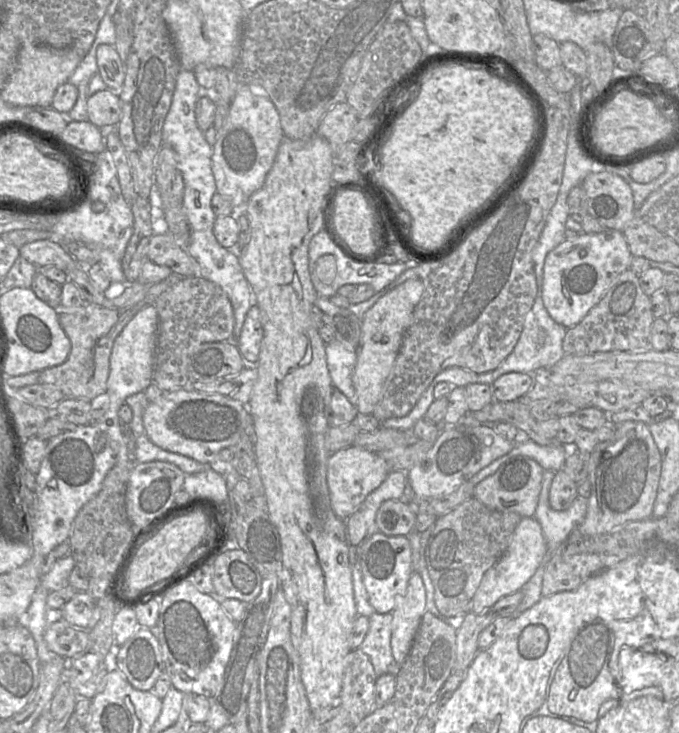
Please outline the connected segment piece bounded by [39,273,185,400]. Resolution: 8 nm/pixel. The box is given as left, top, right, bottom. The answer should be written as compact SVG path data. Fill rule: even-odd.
M171 273L165 280L152 284L144 299L132 305L106 308L96 304L84 304L79 308L66 308L65 313L59 315L59 322L71 342L70 354L63 364L41 371L39 383L55 385L65 398L77 400L92 400L106 393L110 355L115 339L141 309L153 305L162 293L182 278L185 277Z

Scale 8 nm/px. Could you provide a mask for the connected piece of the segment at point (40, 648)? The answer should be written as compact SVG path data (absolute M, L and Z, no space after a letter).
M39 585L32 596L28 609L17 621L18 624L26 627L33 636L36 644L40 664L48 662L54 656L44 640L44 633L52 620L52 613L46 605L49 592Z

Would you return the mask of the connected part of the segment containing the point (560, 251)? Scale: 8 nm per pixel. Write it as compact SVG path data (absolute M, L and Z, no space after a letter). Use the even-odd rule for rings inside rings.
M606 229L600 233L579 233L575 239L566 239L550 251L544 262L542 299L550 317L558 324L571 328L582 321L600 301L617 277L630 268L632 254L622 231Z

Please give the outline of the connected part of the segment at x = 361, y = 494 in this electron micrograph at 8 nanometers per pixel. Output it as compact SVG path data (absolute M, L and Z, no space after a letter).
M349 446L331 453L327 462L327 484L334 514L346 521L366 497L386 479L390 470L377 454L361 447Z

